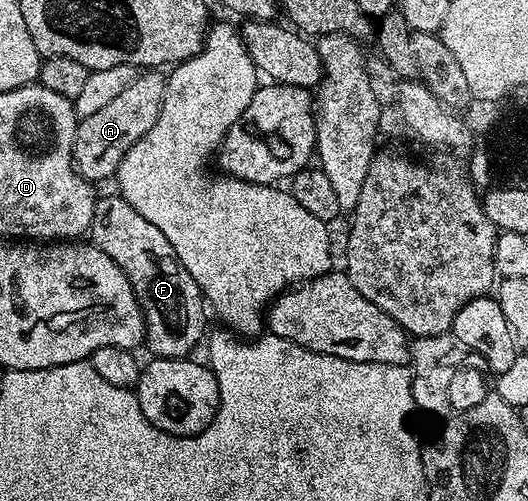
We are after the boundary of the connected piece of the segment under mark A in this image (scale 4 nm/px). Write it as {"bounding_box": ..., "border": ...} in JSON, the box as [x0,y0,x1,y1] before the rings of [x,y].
{"bounding_box":[74,68,168,184],"border":[[[154,68],[147,69],[135,76],[132,84],[128,84],[128,88],[119,92],[105,108],[81,119],[74,141],[74,169],[95,184],[101,184],[105,178],[113,179],[124,156],[136,144],[136,140],[154,129],[162,111],[167,85],[168,78],[165,73]]]}

